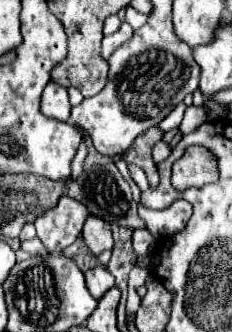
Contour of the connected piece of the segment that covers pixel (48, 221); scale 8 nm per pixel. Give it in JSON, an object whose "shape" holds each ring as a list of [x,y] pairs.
{"shape":[[[61,197],[55,207],[35,219],[37,237],[49,249],[49,253],[59,253],[77,239],[85,219],[87,209],[83,209],[81,203]]]}

